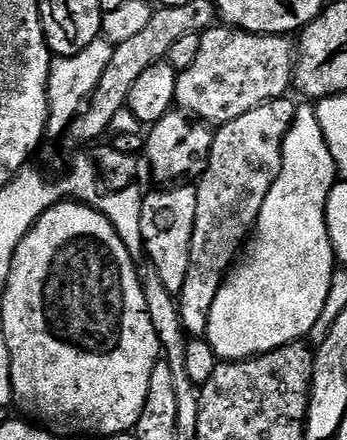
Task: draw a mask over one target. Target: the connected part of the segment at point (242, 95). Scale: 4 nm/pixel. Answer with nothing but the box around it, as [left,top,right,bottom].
[176,27,298,127]

